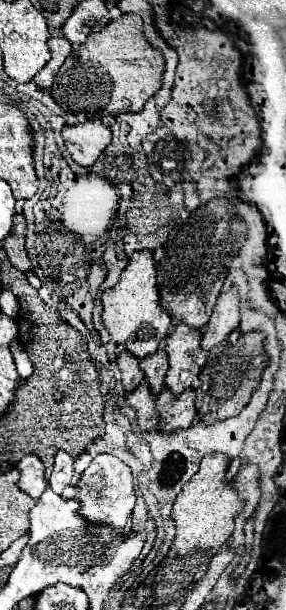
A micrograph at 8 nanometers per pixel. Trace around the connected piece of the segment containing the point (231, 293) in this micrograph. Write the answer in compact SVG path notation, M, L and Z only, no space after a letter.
M223 290L213 308L207 328L203 330L201 348L211 350L239 326L239 296L235 290Z

